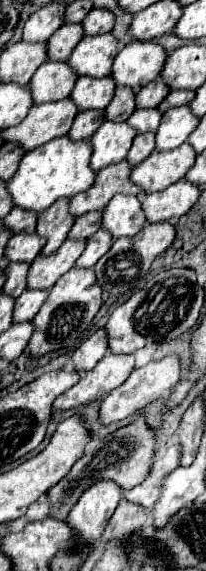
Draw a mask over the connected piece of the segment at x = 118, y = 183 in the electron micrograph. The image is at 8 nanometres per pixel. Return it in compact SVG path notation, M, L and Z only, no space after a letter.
M127 161L113 163L111 167L105 167L97 173L97 181L91 189L75 195L71 199L71 213L73 215L83 215L87 211L97 211L103 209L117 193L125 195L141 195L143 189L131 183L131 171L133 165Z

